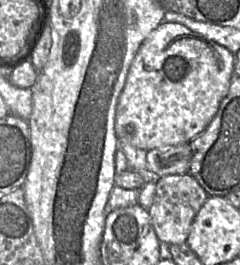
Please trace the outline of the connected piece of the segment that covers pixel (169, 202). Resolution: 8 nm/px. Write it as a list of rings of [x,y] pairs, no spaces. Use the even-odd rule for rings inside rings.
[[[189,173],[163,176],[156,178],[155,182],[156,191],[148,211],[159,241],[169,245],[187,242],[193,222],[209,198],[208,193]]]

